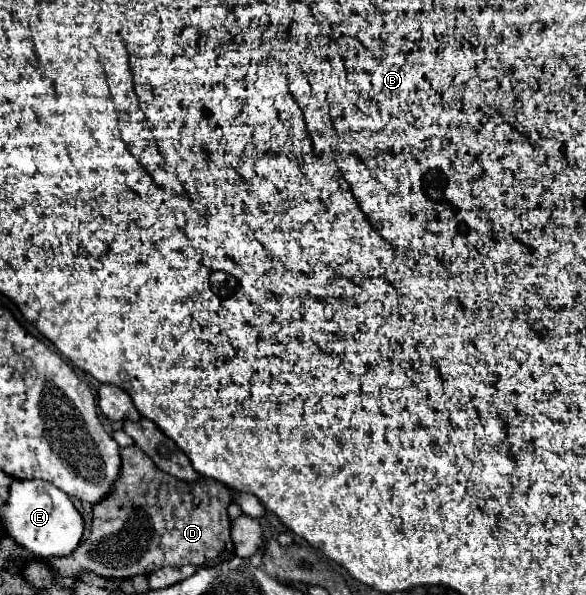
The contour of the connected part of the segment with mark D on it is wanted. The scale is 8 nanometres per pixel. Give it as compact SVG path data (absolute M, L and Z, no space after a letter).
M137 445L123 447L121 455L121 475L113 493L93 507L91 537L71 557L47 559L57 575L73 577L83 571L107 579L131 579L167 565L213 567L233 557L227 515L231 491L221 481L203 477L197 483L183 483L165 471L159 479L159 467Z

